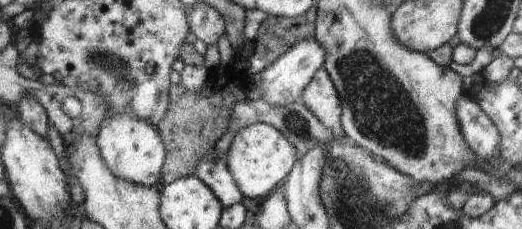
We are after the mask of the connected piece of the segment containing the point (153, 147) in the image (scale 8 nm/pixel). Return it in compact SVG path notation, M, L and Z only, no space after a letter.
M109 115L101 123L96 139L101 159L115 177L145 187L160 187L166 151L157 127L129 116Z

